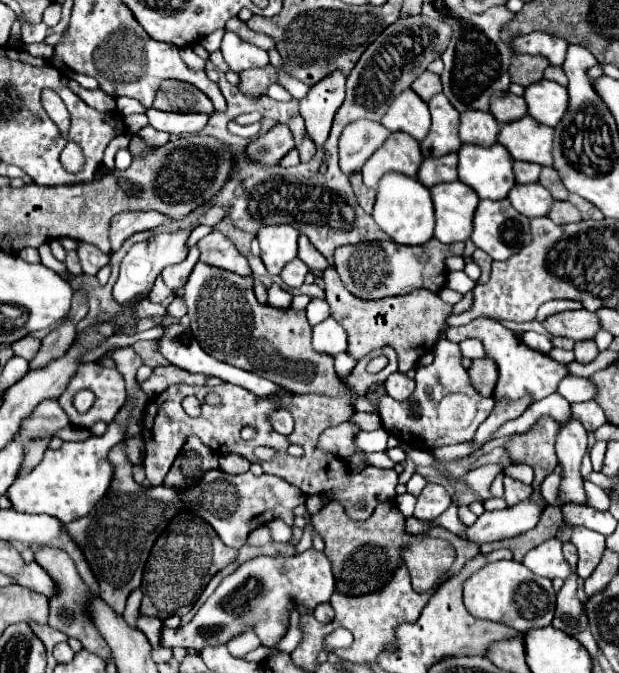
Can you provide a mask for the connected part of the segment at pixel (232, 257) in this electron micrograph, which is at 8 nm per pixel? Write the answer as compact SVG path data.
M212 231L210 235L202 237L198 241L198 249L200 249L200 261L234 271L238 275L250 275L246 257L240 255L238 249L232 245L232 241L224 237L220 231Z

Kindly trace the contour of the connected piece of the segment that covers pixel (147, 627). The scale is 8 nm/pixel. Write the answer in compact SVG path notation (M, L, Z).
M138 617L138 629L148 637L152 647L162 647L162 621L156 617Z

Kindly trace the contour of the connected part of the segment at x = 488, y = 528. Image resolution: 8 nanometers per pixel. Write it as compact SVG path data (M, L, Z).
M542 497L538 501L526 499L500 511L484 511L462 537L468 537L480 545L516 537L524 531L534 529L546 507L548 507L548 501Z

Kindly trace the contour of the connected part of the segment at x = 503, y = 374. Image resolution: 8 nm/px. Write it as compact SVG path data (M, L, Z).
M474 319L468 325L460 327L448 327L446 329L446 339L454 343L460 343L466 339L478 339L484 345L484 353L488 359L492 359L498 365L498 383L494 387L494 401L498 403L500 399L508 399L508 401L518 401L526 395L530 395L532 403L548 397L550 393L554 393L558 389L558 383L564 375L568 375L568 371L556 363L554 359L550 359L544 353L538 353L534 349L530 349L528 345L524 345L510 329L506 329L502 323L492 321L492 319Z

